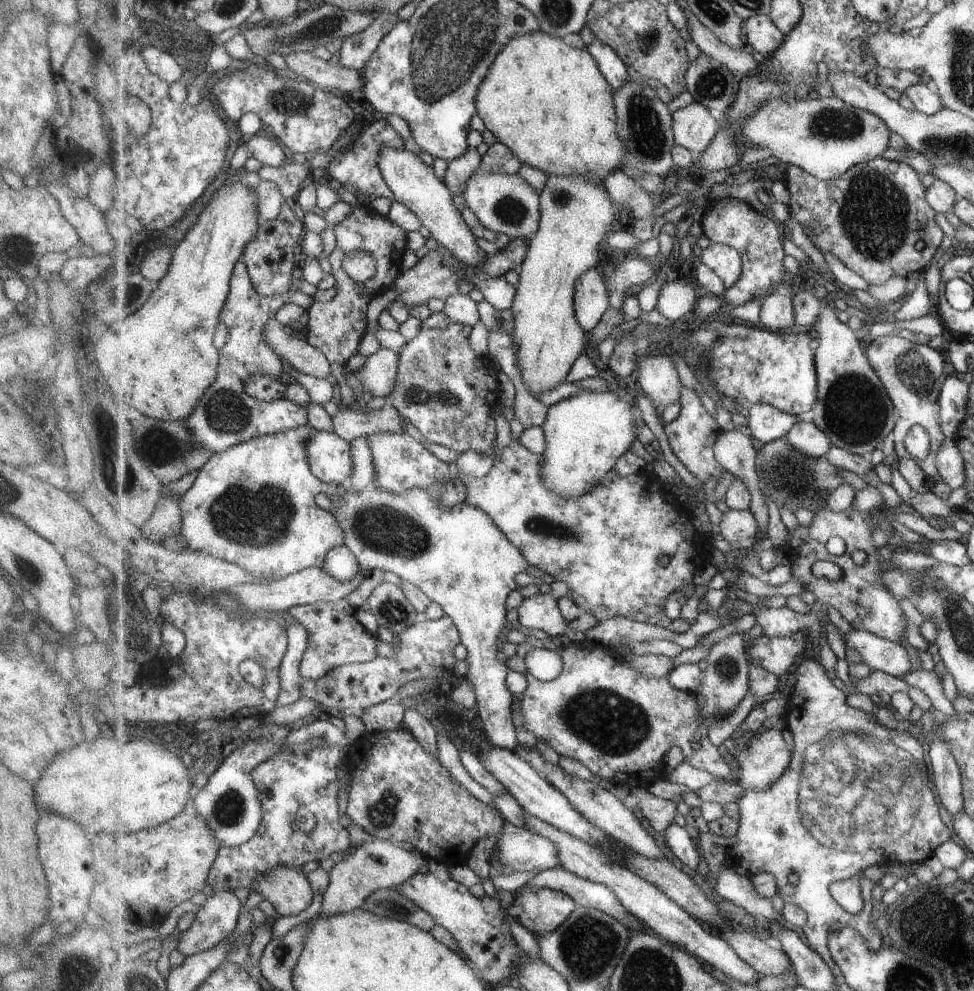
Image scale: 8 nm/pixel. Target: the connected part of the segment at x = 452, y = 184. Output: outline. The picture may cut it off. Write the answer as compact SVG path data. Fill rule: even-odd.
M471 147L461 158L448 163L444 182L456 198L462 200L469 181L481 170L483 156L476 147Z

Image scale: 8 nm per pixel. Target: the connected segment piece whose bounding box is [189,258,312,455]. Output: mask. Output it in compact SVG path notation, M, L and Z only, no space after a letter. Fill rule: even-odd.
M242 258L234 270L234 278L231 282L231 292L226 302L225 309L222 311L222 321L224 321L231 330L230 340L228 344L221 349L221 368L219 369L218 380L212 385L212 388L206 392L202 402L198 405L196 412L189 418L190 428L192 432L198 436L200 444L204 444L212 454L220 454L230 450L233 446L254 440L260 436L266 436L288 430L296 430L301 426L310 425L310 408L308 406L300 406L296 402L292 402L288 396L286 398L278 398L278 400L263 400L262 398L250 396L246 390L246 384L252 380L252 376L257 374L270 374L272 378L280 380L284 373L284 359L268 342L266 330L268 324L275 320L276 314L282 310L282 306L287 303L287 296L276 294L276 296L260 296L252 281L248 264Z

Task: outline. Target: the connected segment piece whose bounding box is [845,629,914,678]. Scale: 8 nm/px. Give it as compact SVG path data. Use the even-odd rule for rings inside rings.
M861 629L848 633L845 640L858 651L861 662L868 665L871 671L881 671L902 678L914 671L910 654L901 643Z

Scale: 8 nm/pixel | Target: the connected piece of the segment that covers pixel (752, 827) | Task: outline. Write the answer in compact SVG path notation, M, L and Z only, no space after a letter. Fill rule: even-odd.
M817 657L804 658L802 662L798 664L796 670L796 682L794 684L795 694L789 699L789 710L787 712L787 728L792 734L790 738L794 745L794 756L791 762L790 768L786 770L786 774L768 790L748 790L745 789L742 798L738 803L741 809L741 823L740 832L734 837L719 837L712 832L701 834L700 846L703 850L703 858L707 863L704 871L709 873L710 876L719 881L722 878L722 874L728 869L734 869L735 871L743 872L746 876L755 876L762 873L774 874L777 878L778 894L782 896L785 902L790 904L798 904L808 914L808 924L803 928L804 934L807 937L808 944L818 954L822 954L822 958L828 962L828 966L834 970L836 968L836 959L832 956L832 950L828 943L830 933L834 931L836 925L839 925L841 929L858 930L860 934L864 934L866 942L869 942L872 950L880 950L884 945L884 938L882 938L882 932L878 928L878 924L874 922L874 910L876 910L876 900L872 898L872 892L876 888L876 882L866 876L866 870L870 866L878 866L882 864L905 864L910 866L912 863L922 863L928 860L930 856L934 856L937 852L937 848L952 840L954 834L958 834L958 830L955 829L955 825L951 825L950 822L946 822L946 815L948 814L946 806L942 804L942 798L939 797L936 785L934 786L934 769L930 770L930 746L926 746L926 740L923 740L923 736L917 729L894 731L890 728L886 728L880 720L874 714L868 714L864 710L856 709L848 702L847 693L845 690L840 690L834 680L828 676L828 672L820 661L816 661ZM793 874L799 874L801 876L800 886L792 890L790 886L790 876ZM851 878L858 878L861 880L862 890L864 893L866 906L864 912L860 914L852 914L846 910L843 910L840 903L834 898L831 891L831 886L835 882L850 880Z

